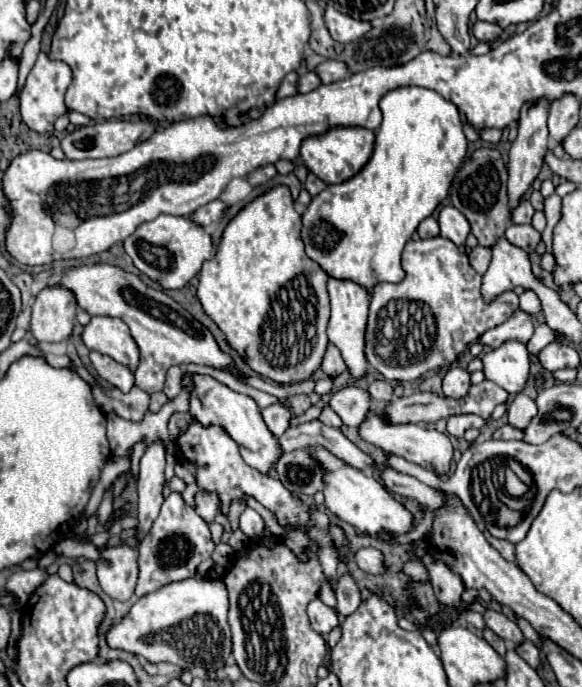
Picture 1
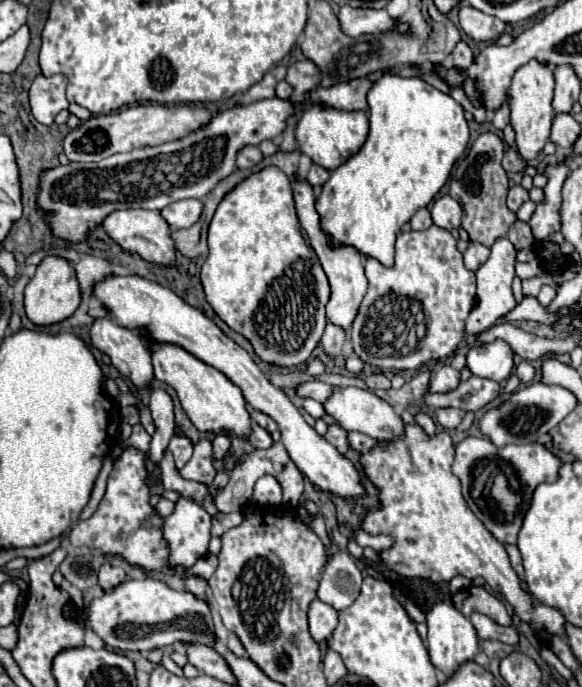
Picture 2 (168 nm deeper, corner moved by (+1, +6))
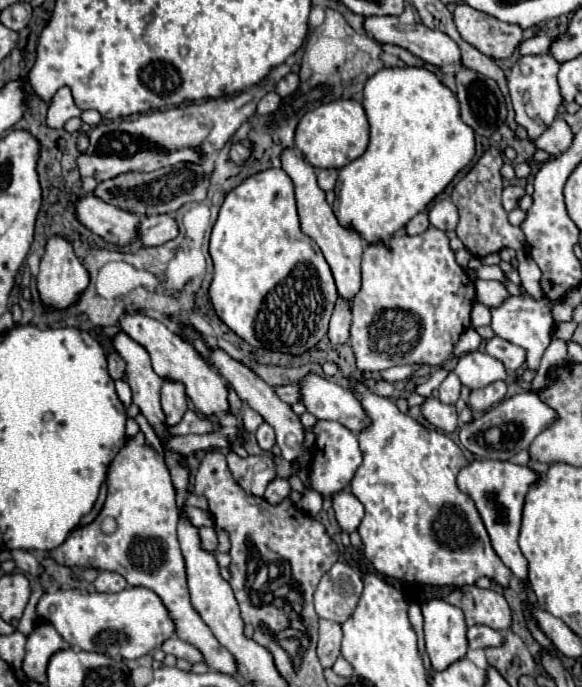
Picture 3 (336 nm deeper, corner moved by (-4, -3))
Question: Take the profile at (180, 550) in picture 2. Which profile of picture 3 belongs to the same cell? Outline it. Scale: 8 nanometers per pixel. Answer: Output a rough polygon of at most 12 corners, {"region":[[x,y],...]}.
{"region":[[200,528],[206,550],[214,552],[218,536],[214,528]]}

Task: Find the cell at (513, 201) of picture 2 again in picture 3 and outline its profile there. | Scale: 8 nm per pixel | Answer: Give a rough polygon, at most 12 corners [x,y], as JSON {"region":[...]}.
{"region":[[506,186],[502,206],[506,212],[518,208],[524,188]]}

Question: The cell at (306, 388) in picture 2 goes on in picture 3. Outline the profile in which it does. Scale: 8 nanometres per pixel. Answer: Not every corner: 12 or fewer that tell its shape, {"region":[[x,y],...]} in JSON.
{"region":[[296,384],[272,386],[282,402],[300,402]]}

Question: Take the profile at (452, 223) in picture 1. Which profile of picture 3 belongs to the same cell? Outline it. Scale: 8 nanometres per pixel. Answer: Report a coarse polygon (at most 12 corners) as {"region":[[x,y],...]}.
{"region":[[450,200],[428,210],[432,226],[448,232],[458,224],[458,210]]}

